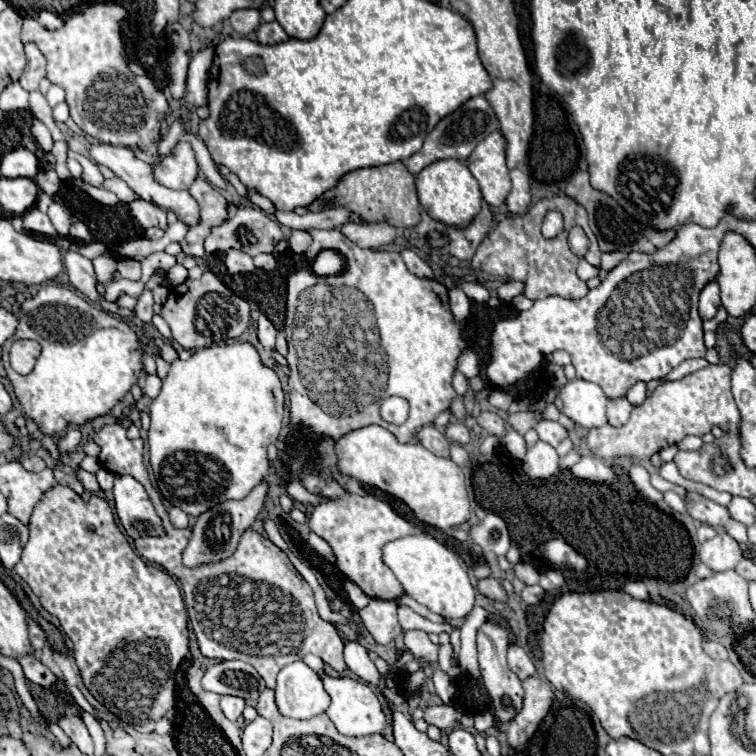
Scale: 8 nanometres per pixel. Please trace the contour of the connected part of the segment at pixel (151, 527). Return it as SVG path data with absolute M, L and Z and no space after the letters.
M116 476L112 492L116 502L116 514L130 538L162 536L162 522L154 512L154 506L144 486L136 478Z

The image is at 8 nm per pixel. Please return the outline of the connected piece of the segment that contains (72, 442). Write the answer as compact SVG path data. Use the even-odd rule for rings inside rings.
M72 428L72 430L68 430L60 440L58 440L58 448L60 448L60 452L64 452L64 454L72 454L72 452L76 452L76 448L80 446L80 442L82 442L82 433L78 428Z

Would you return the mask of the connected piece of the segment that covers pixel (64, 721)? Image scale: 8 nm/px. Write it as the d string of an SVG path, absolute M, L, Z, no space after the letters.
M62 716L58 726L70 736L70 740L84 752L84 754L92 754L94 752L94 744L92 744L92 738L82 722L82 718L78 716Z

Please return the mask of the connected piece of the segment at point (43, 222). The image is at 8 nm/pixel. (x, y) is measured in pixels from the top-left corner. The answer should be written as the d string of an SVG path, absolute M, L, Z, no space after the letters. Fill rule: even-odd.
M36 206L26 210L22 214L22 220L24 220L24 230L26 232L38 232L38 234L46 234L46 236L56 236L56 230L54 230L50 218L44 212L40 212Z

